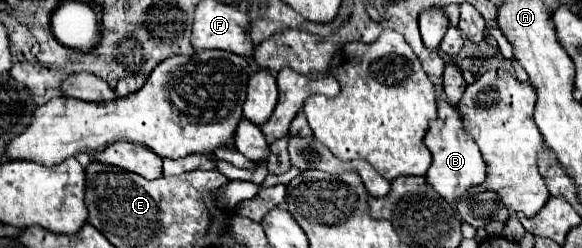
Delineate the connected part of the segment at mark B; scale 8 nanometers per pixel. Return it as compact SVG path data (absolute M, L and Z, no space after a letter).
M438 98L436 102L438 106L438 116L436 120L432 120L432 124L428 126L428 132L424 136L424 144L428 146L428 150L432 152L432 166L428 170L428 184L452 206L456 208L456 198L466 194L468 188L484 182L484 160L482 154L476 146L476 142L466 134L464 130L464 122L458 114L458 110L444 98Z

